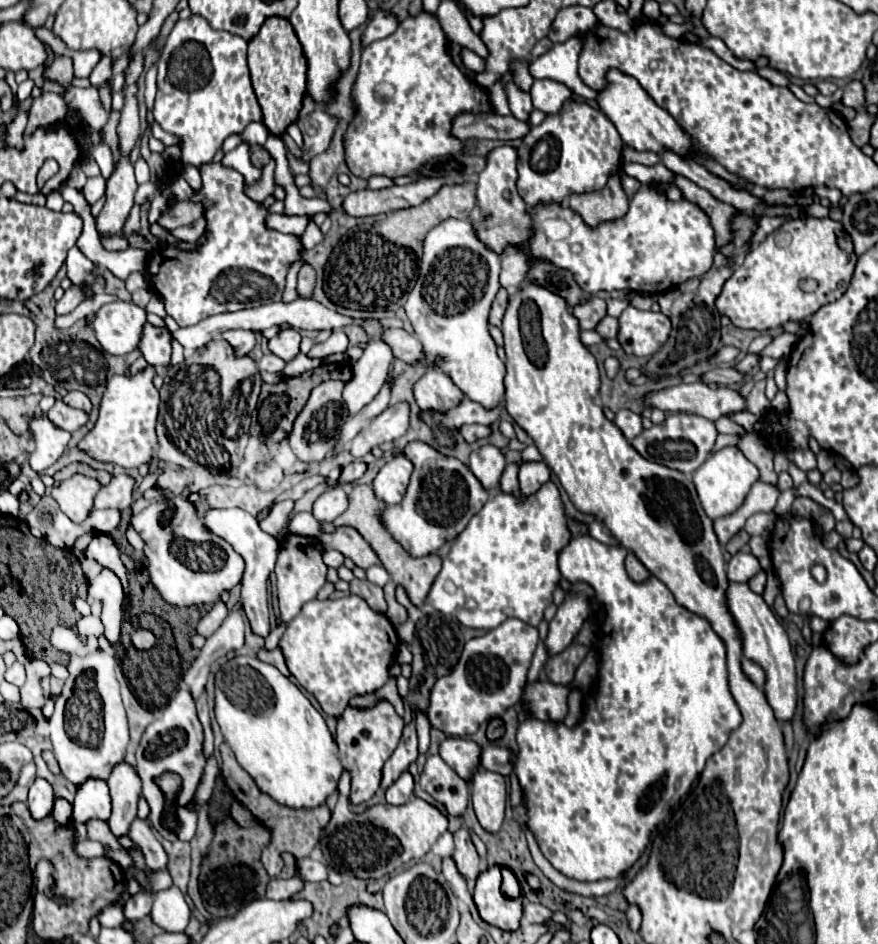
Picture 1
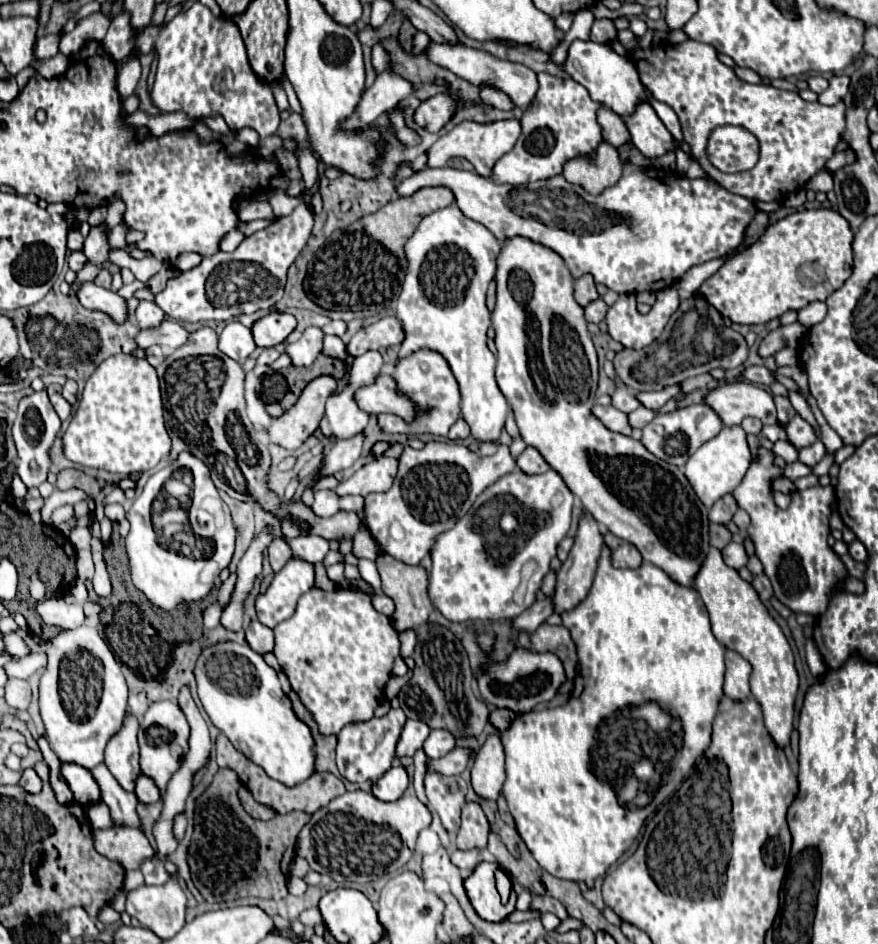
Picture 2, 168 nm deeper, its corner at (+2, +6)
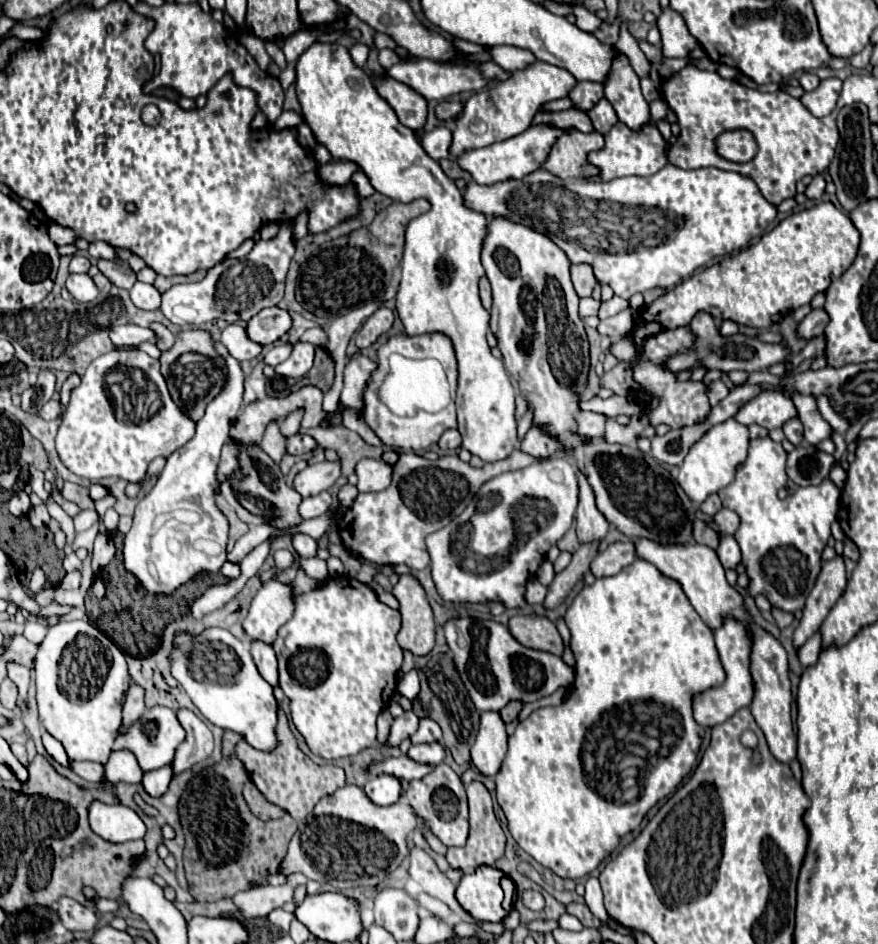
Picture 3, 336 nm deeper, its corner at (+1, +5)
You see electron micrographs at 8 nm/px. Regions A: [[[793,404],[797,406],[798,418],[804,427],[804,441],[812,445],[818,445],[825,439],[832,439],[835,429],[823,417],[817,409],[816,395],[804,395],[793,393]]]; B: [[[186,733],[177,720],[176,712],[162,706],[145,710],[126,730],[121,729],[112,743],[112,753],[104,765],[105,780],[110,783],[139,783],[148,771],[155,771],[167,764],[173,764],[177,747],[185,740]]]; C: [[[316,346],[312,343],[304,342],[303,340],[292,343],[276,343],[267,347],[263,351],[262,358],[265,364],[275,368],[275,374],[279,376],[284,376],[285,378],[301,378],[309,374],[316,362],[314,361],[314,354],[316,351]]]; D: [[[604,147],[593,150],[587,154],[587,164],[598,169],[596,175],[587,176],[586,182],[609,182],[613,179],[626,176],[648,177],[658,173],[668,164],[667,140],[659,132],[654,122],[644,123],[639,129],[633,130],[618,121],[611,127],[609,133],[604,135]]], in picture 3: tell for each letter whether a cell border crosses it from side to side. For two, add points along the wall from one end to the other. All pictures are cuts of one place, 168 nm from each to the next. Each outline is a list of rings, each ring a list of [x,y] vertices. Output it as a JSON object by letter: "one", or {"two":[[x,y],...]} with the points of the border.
{"A":"one","B":{"two":[[112,751],[130,750],[136,763],[144,773]]},"C":{"two":[[294,344],[287,358],[279,362],[275,367]]},"D":"one"}

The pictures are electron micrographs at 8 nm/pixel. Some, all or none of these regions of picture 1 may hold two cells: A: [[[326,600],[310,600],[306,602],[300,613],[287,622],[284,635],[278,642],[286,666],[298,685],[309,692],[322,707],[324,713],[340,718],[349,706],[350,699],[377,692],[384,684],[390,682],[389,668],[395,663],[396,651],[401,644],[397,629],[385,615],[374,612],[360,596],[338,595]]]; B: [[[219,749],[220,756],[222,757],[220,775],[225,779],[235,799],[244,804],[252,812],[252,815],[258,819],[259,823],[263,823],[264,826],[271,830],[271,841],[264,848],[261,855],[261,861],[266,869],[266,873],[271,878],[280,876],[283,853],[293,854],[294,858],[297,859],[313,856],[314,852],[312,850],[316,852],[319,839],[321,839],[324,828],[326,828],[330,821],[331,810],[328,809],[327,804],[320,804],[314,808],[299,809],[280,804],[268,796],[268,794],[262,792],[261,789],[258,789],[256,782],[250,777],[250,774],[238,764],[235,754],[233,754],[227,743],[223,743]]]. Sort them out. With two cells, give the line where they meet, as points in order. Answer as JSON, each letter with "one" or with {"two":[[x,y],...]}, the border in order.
{"A":"one","B":"one"}

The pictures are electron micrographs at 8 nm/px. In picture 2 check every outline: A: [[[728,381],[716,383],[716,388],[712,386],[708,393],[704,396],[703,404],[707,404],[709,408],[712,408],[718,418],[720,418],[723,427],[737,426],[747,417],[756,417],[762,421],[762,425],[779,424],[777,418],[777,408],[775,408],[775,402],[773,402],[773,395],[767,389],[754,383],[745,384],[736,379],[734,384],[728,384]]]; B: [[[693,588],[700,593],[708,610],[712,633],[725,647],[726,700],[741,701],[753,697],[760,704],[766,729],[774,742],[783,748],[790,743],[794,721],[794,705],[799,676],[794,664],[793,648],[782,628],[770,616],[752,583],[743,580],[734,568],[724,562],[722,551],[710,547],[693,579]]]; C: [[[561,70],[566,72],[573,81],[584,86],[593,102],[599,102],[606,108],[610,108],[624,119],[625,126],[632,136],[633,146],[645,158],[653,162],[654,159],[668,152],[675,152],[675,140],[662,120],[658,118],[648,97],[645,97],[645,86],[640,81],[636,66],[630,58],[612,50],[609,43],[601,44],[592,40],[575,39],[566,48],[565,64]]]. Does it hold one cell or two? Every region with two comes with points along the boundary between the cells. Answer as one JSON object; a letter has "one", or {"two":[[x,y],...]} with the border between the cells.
{"A":"one","B":{"two":[[725,649],[733,649],[751,666],[751,673],[748,678],[748,688],[751,696]]},"C":{"two":[[647,101],[641,102],[631,114],[623,118]]}}

